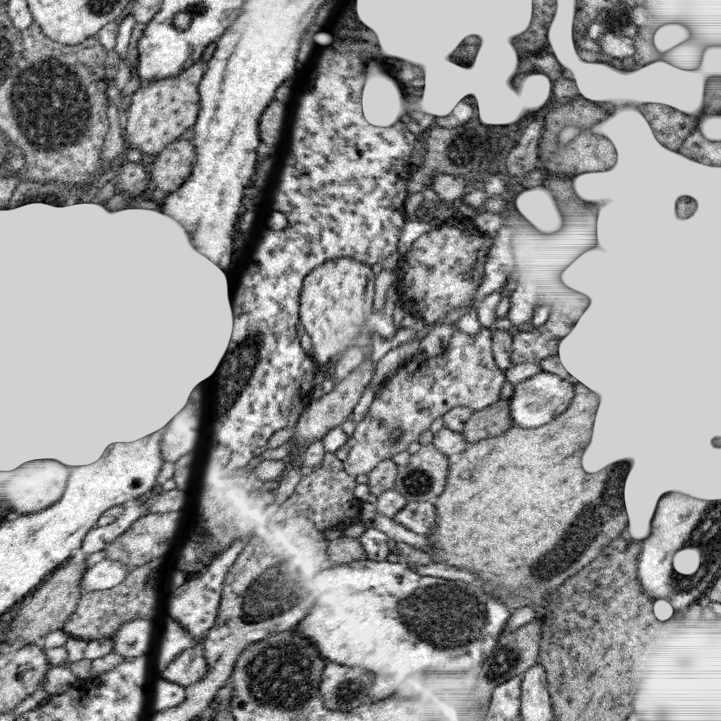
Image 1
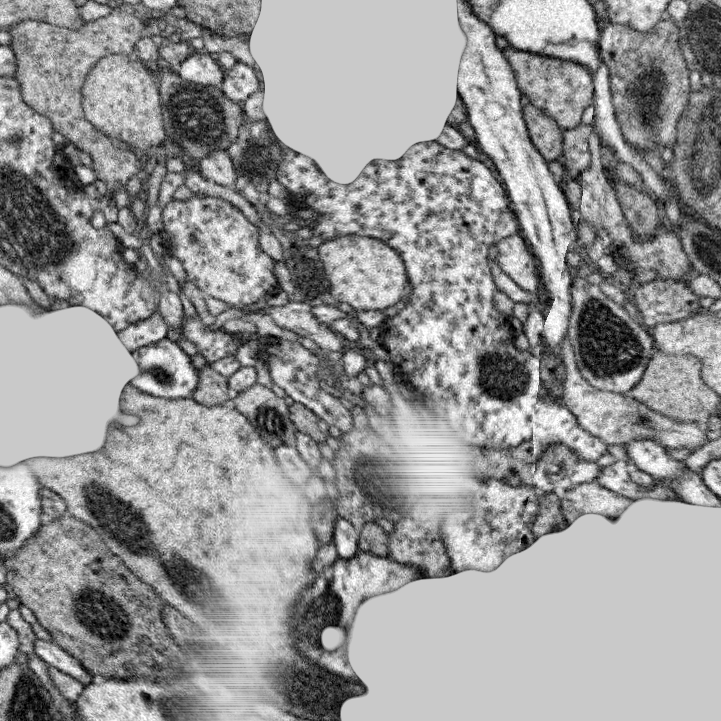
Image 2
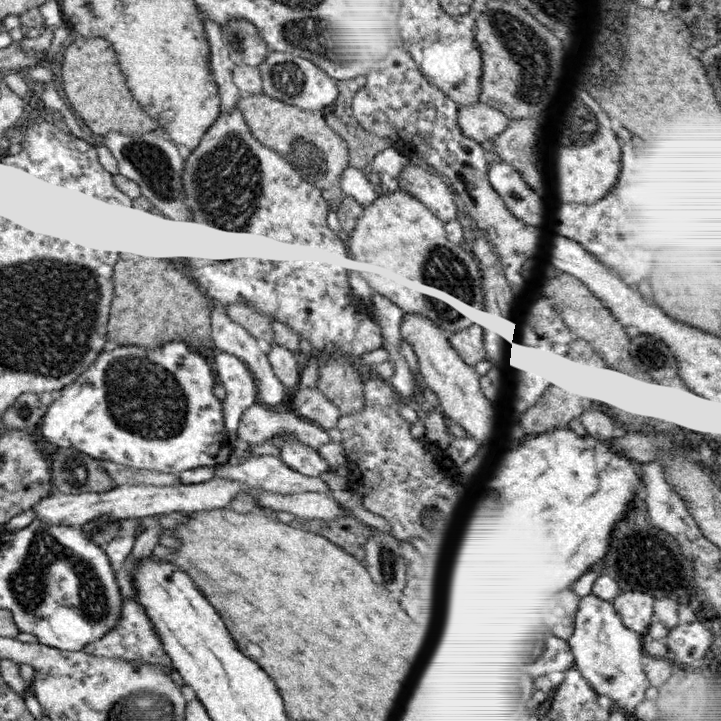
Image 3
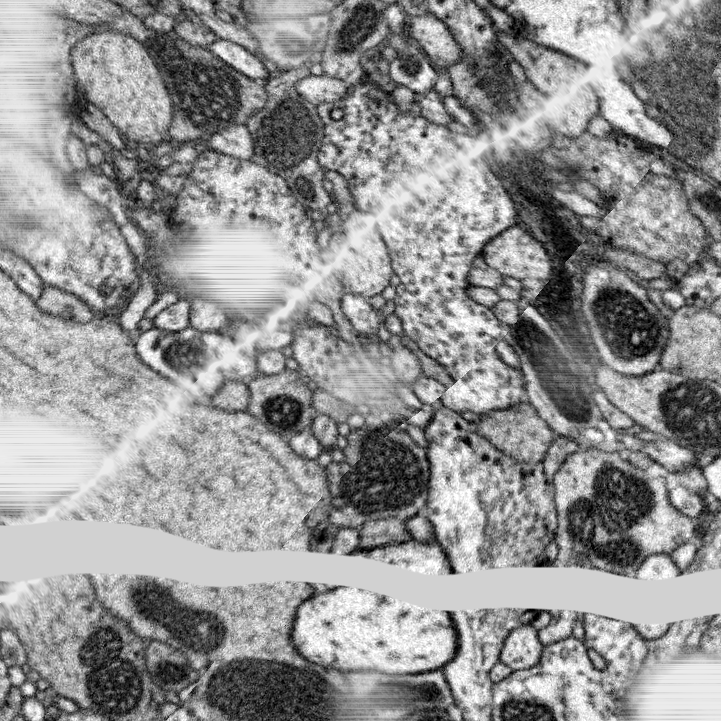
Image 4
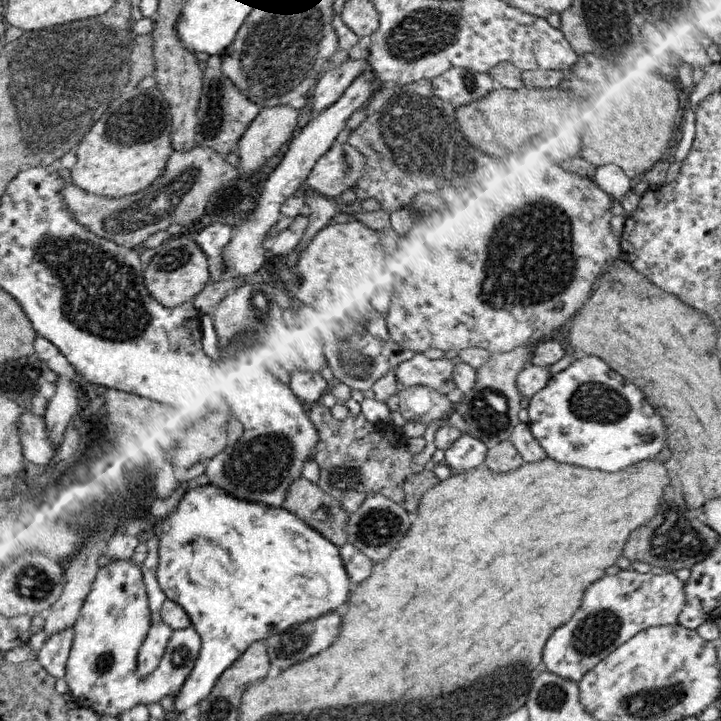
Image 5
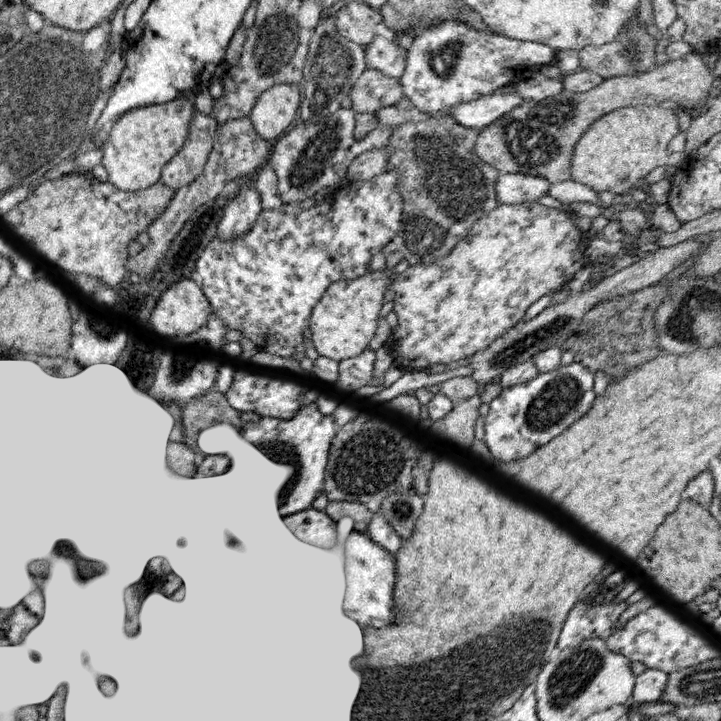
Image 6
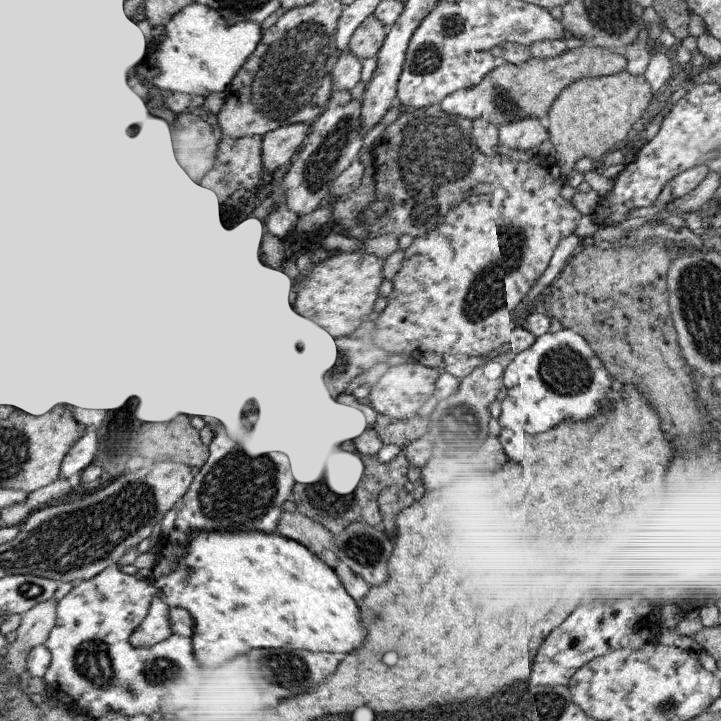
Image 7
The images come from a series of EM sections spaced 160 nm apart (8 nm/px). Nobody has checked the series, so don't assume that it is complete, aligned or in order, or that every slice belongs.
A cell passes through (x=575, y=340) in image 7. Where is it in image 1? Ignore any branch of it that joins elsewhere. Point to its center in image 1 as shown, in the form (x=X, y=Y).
(x=539, y=399)

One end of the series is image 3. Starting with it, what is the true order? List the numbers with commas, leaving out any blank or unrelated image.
3, 5, 7, 6, 4, 2, 1

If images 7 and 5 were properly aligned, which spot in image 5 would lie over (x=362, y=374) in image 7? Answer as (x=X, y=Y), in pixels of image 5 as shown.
(x=390, y=362)

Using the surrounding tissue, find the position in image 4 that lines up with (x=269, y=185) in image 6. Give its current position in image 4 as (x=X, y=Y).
(x=449, y=115)

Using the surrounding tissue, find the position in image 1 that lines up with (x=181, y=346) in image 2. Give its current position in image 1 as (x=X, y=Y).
(x=508, y=373)

